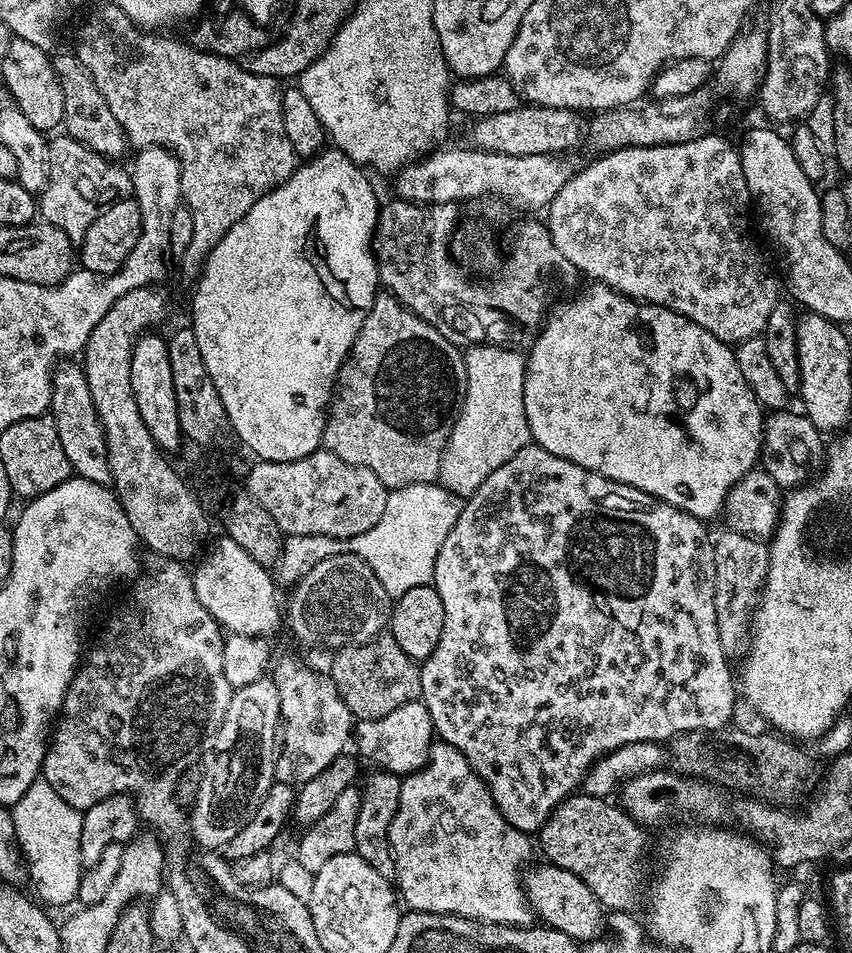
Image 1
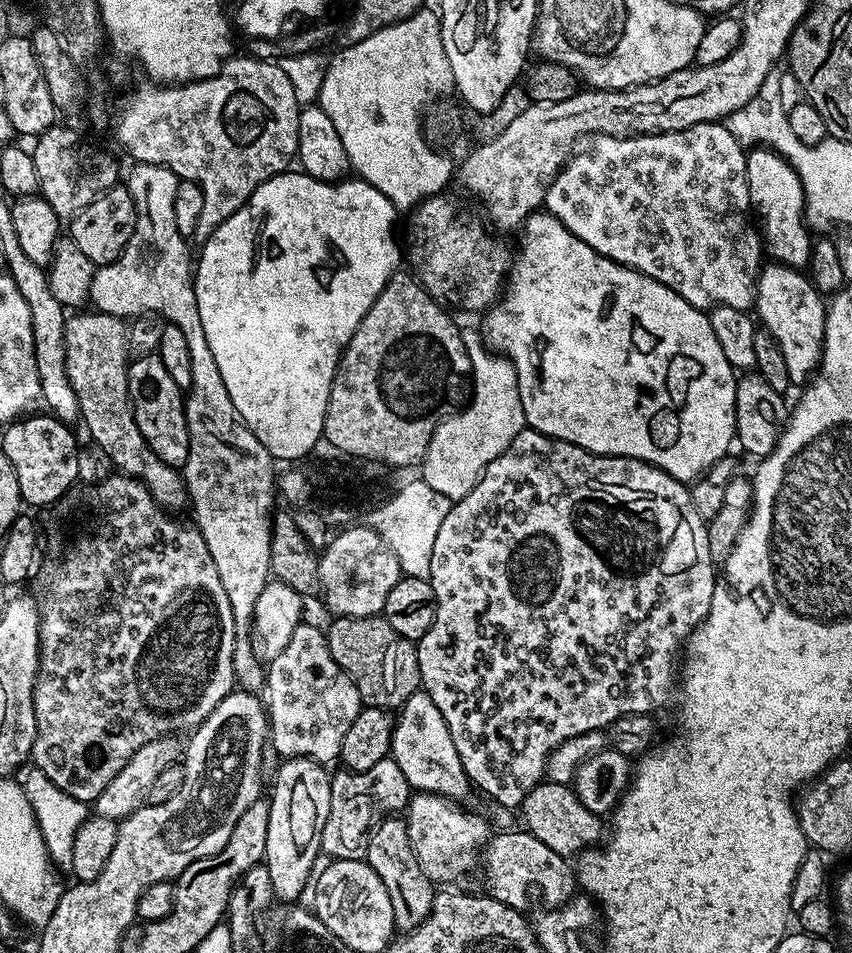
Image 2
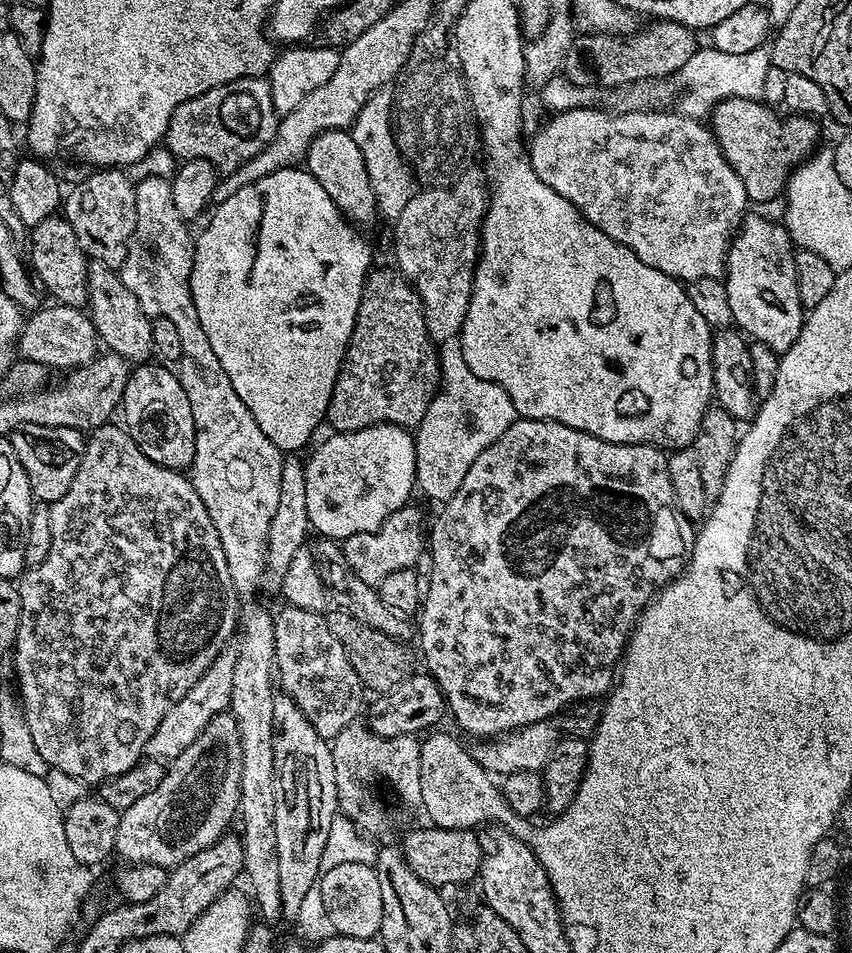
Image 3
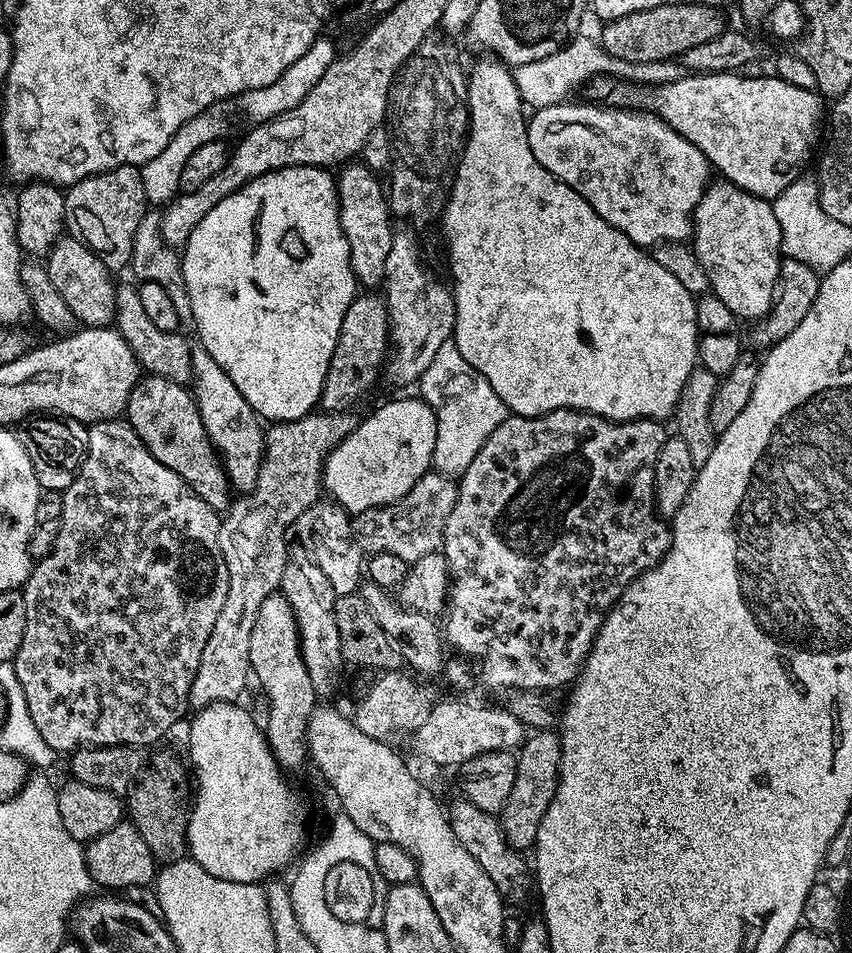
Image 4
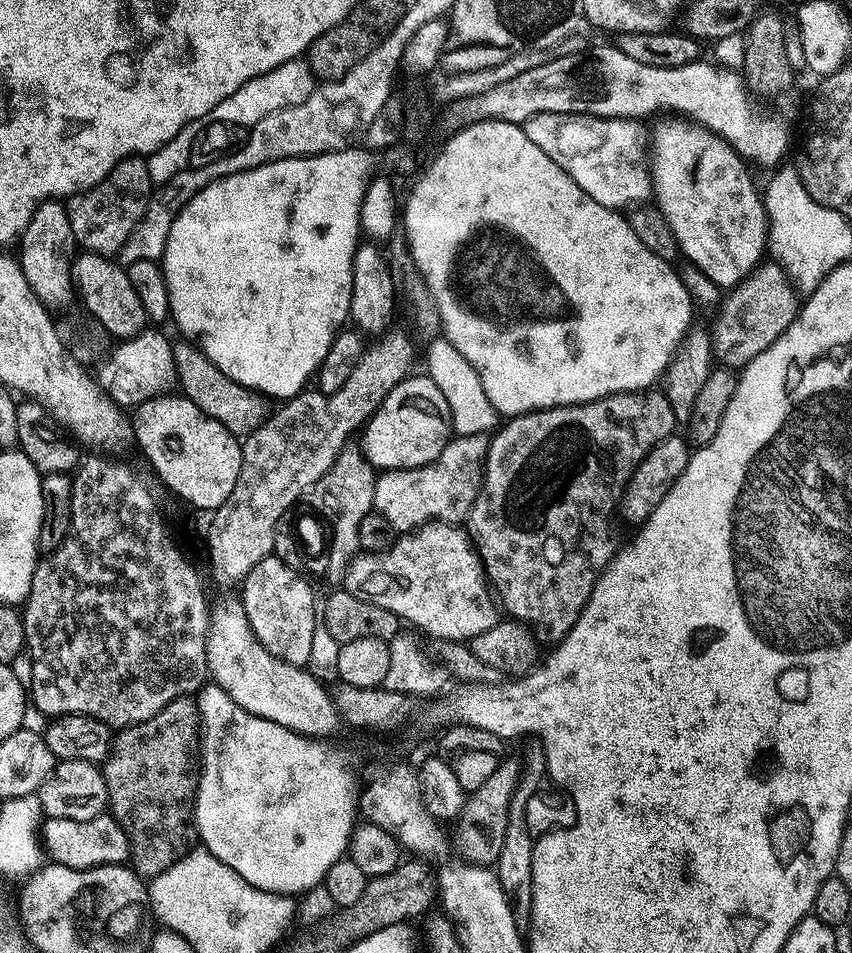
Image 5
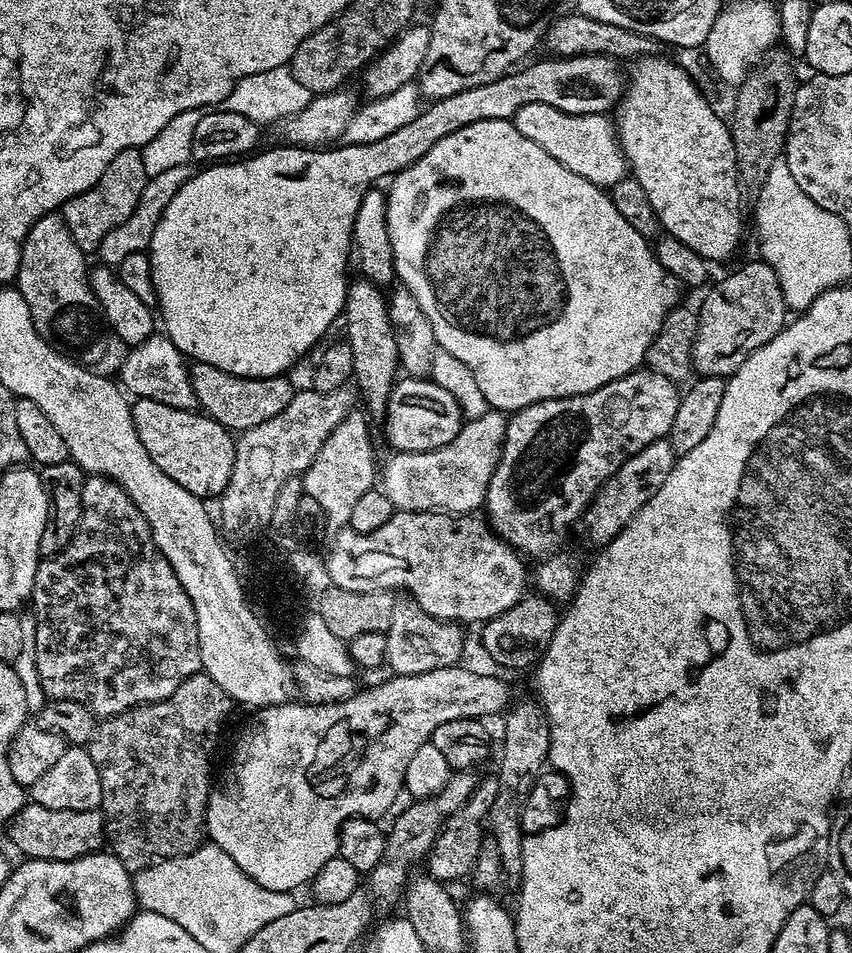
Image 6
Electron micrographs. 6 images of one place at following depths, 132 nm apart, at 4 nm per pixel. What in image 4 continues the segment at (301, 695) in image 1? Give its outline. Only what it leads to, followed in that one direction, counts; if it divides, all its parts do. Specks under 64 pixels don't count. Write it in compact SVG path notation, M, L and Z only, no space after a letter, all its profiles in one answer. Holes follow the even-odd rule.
M289 547L279 591L289 603L297 620L302 660L310 674L317 697L334 695L340 684L340 671L346 668L342 642L338 638L338 621L334 619L337 594L331 588L329 579L312 560L307 547Z

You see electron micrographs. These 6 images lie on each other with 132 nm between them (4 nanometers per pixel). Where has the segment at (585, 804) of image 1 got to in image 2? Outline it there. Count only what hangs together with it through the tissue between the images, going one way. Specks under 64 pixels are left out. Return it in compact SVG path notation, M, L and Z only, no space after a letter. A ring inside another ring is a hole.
M551 782L536 784L524 795L524 801L521 802L518 812L519 815L524 815L523 827L532 832L534 838L538 838L538 842L550 846L550 850L565 858L575 857L601 839L601 817L595 812L586 810L586 806L582 806L575 791L567 784Z

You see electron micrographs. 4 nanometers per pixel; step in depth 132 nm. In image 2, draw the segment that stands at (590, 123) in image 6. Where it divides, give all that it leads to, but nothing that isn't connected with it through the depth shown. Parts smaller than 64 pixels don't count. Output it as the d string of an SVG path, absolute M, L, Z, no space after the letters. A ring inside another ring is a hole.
M723 122L699 124L690 126L686 130L674 130L673 132L649 132L639 136L595 135L591 137L589 144L592 144L589 148L581 147L548 185L543 207L549 214L558 218L558 222L562 222L562 226L566 226L566 230L570 230L570 234L582 238L582 242L586 242L586 246L598 250L598 254L619 264L624 264L627 268L636 268L639 272L645 272L650 278L670 286L670 290L682 294L682 298L686 298L686 302L690 302L690 306L711 310L717 308L719 304L725 304L731 308L748 310L755 305L756 280L760 277L762 267L762 259L760 260L762 240L755 227L748 228L748 216L750 220L752 203L750 202L750 190L746 186L746 148L745 145L736 141L734 134L730 134L730 130L726 130Z

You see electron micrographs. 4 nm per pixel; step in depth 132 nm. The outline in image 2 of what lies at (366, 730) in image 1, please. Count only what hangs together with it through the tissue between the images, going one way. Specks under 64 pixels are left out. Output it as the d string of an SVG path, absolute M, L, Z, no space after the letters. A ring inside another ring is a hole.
M418 690L401 705L391 730L390 756L402 770L413 791L429 792L445 799L463 800L469 790L472 790L449 727L428 692Z

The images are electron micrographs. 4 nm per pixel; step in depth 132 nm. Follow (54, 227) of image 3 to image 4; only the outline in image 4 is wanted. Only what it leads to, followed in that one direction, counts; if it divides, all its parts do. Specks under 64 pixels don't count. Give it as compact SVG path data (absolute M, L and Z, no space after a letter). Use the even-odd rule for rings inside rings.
M63 235L46 257L50 282L54 282L56 295L66 302L73 317L85 328L106 328L116 318L116 286L113 273L85 244L70 235Z

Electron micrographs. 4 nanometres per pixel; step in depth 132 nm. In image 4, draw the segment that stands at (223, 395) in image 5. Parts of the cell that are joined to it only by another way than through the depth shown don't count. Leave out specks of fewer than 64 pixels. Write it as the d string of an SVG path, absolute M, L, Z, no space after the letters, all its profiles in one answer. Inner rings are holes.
M117 283L116 286L116 318L114 327L130 350L136 355L141 369L153 376L161 376L175 384L187 385L192 379L193 345L183 340L180 332L163 332L146 318L146 310L142 310L140 290L135 283Z

